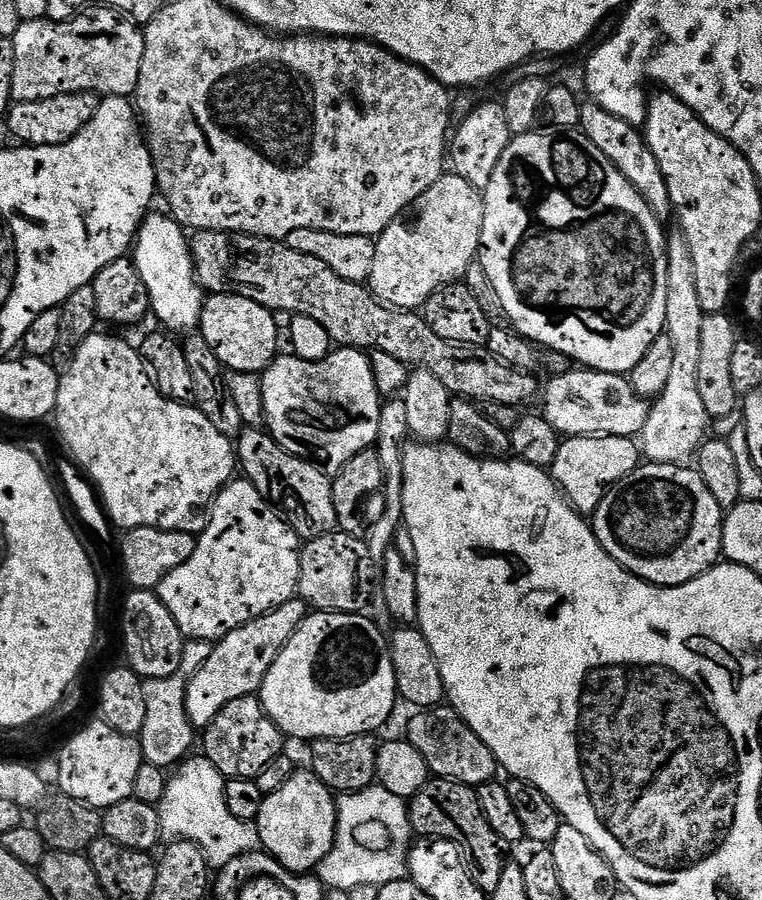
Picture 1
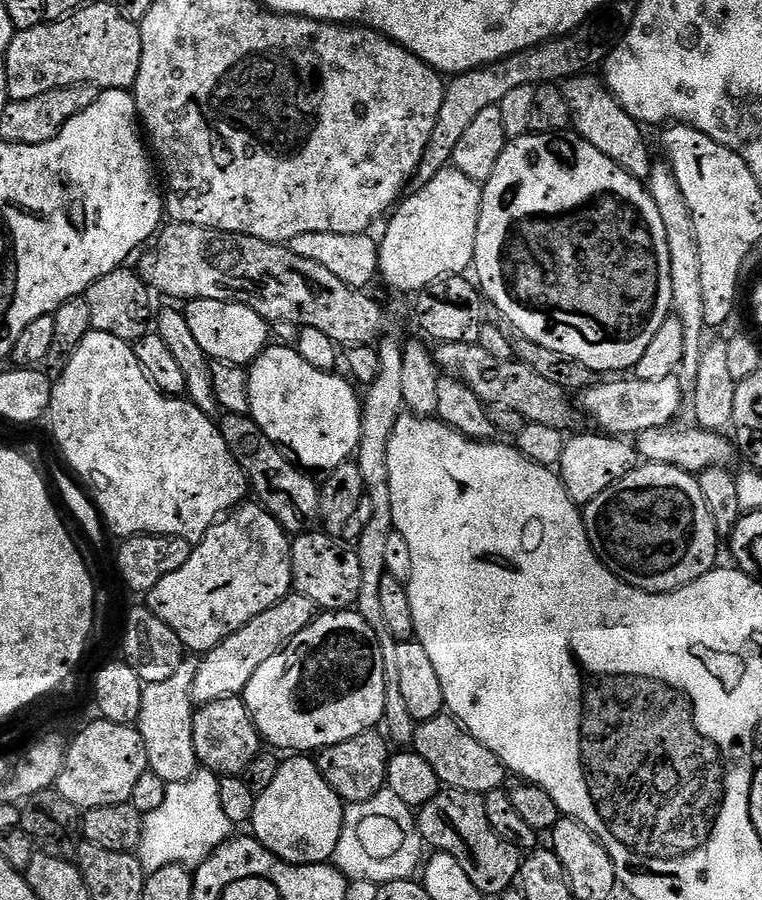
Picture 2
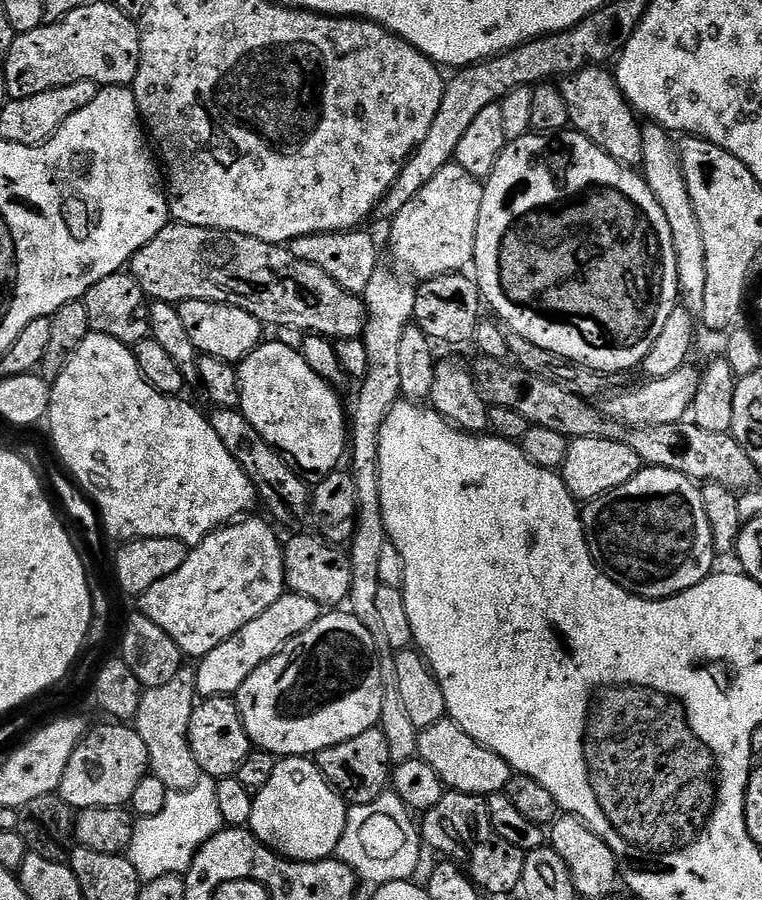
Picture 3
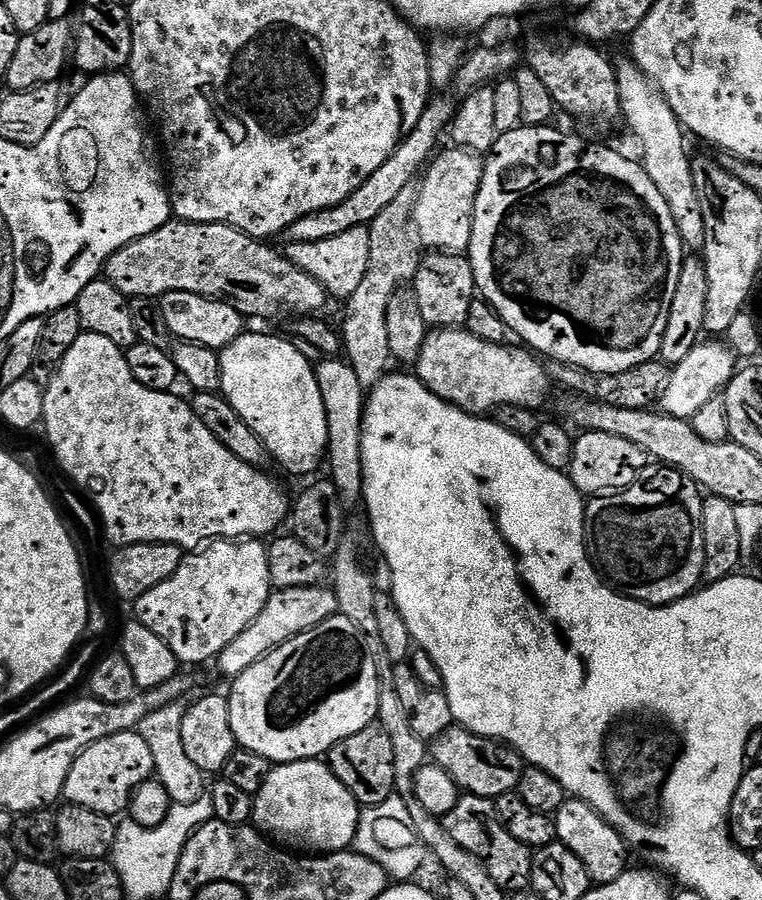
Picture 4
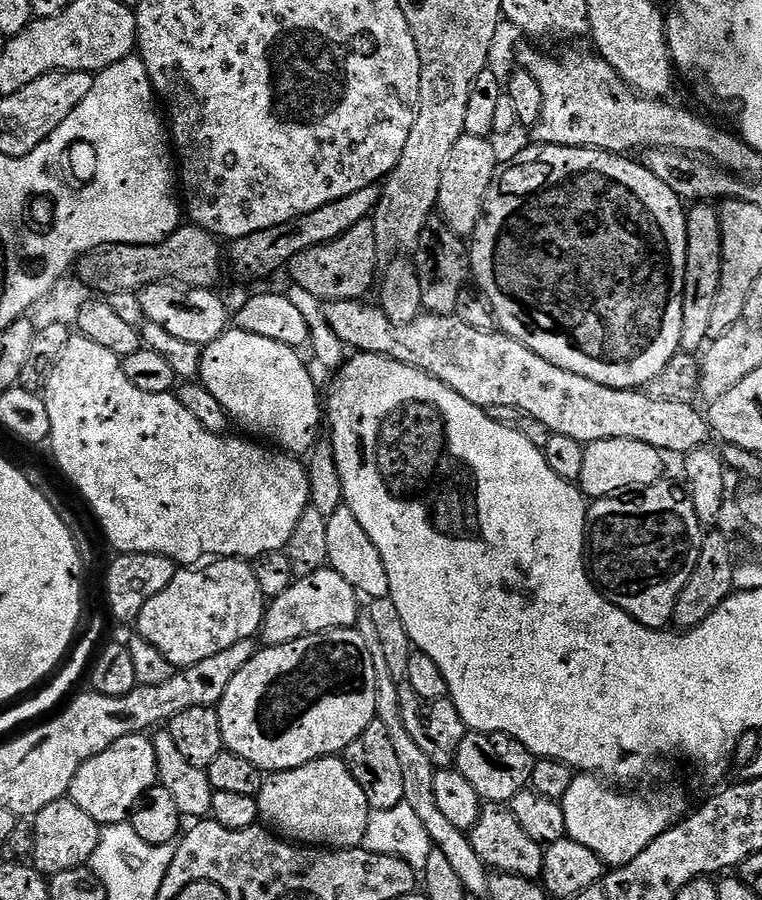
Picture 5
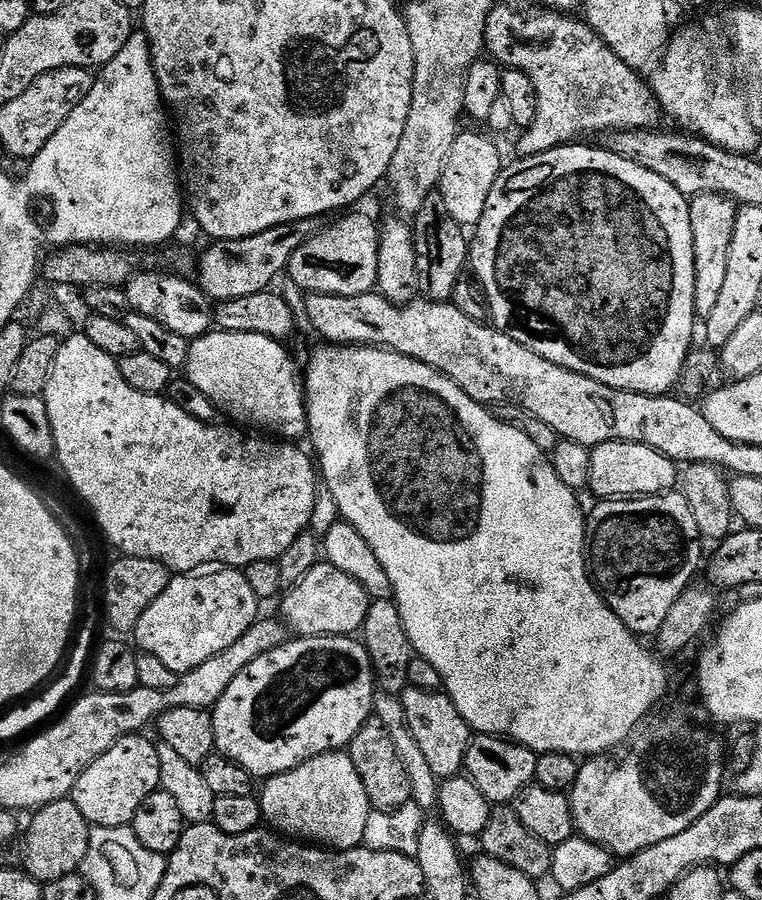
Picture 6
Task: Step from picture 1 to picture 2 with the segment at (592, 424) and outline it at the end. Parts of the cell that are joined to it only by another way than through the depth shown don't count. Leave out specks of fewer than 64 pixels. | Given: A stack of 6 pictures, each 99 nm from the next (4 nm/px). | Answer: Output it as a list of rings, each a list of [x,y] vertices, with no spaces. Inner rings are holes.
[[[667,376],[658,382],[635,378],[612,378],[602,385],[594,385],[583,393],[584,408],[592,415],[601,433],[610,436],[631,437],[650,430],[671,425],[680,408],[680,384],[676,376]],[[620,380],[620,381],[616,381]]]

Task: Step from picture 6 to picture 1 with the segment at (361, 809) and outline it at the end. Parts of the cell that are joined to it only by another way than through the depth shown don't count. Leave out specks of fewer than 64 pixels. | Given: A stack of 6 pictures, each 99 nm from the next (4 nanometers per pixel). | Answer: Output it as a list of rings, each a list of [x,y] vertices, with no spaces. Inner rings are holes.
[[[311,770],[293,771],[290,779],[274,794],[264,797],[255,826],[263,851],[273,856],[287,872],[315,873],[316,867],[330,854],[336,837],[337,797]]]

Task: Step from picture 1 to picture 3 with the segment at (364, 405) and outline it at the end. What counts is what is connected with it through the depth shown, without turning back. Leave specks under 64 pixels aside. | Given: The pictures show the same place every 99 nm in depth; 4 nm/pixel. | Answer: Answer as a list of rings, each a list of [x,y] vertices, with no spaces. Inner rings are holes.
[[[262,342],[254,349],[249,356],[244,357],[238,364],[238,375],[240,377],[240,402],[238,405],[239,411],[244,413],[245,418],[250,422],[250,426],[254,426],[254,430],[258,430],[258,434],[262,434],[262,438],[266,441],[271,448],[276,449],[281,453],[285,460],[289,464],[295,466],[305,477],[311,478],[323,478],[330,472],[335,472],[341,467],[340,459],[345,459],[346,449],[350,444],[350,430],[346,425],[346,418],[344,422],[344,410],[340,406],[340,400],[336,397],[337,389],[326,383],[318,373],[312,369],[306,362],[303,351],[291,348],[288,344],[268,344],[268,342]]]

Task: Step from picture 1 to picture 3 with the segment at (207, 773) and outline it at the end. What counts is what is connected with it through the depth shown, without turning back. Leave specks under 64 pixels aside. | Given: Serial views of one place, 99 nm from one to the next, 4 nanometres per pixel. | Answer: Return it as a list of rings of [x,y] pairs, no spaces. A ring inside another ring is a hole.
[[[201,775],[195,788],[169,792],[162,814],[135,821],[132,842],[126,849],[126,855],[144,882],[184,874],[192,864],[196,851],[223,827],[225,823],[222,813],[218,811],[216,781],[211,776]]]

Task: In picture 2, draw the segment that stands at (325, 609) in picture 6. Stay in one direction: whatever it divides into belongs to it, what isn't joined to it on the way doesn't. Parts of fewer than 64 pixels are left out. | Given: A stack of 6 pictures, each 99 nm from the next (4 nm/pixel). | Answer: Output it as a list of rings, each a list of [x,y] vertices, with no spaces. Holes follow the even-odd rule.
[[[289,594],[279,600],[270,610],[262,610],[258,618],[250,618],[234,634],[230,634],[218,646],[203,653],[196,665],[196,677],[192,687],[192,698],[197,705],[203,706],[215,700],[224,700],[228,696],[240,696],[244,687],[254,678],[262,662],[270,662],[306,626],[310,626],[318,615],[318,609],[310,598],[299,594]]]

